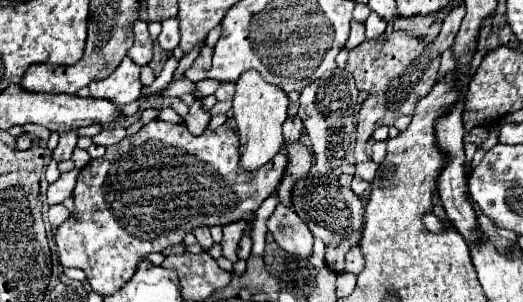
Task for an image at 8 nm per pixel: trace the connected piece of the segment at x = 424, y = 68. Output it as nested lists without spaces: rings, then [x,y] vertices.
[[[392,31],[390,37],[386,35],[380,35],[378,39],[374,41],[364,41],[362,45],[354,47],[350,51],[350,59],[348,59],[348,65],[346,69],[354,75],[356,79],[356,87],[366,91],[368,93],[368,99],[362,103],[360,107],[360,113],[358,113],[356,123],[356,143],[354,149],[355,156],[355,173],[354,175],[360,175],[363,179],[372,183],[379,165],[374,163],[366,153],[366,141],[372,137],[374,129],[380,127],[380,125],[394,125],[398,127],[400,131],[404,131],[414,115],[414,107],[416,103],[432,89],[432,85],[436,83],[436,77],[438,77],[438,67],[440,67],[440,53],[432,49],[432,43],[424,43],[422,37],[414,37],[410,33],[404,33],[404,31]]]

